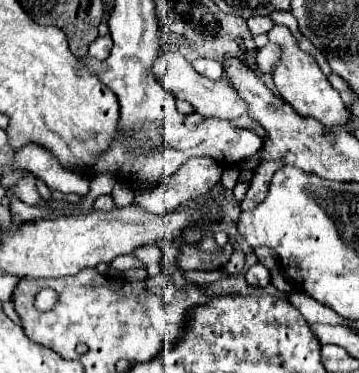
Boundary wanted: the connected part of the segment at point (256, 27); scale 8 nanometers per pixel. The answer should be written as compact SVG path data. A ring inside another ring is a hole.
M252 16L252 18L248 18L248 30L252 34L266 34L266 32L270 32L270 28L274 28L274 20L270 16Z

